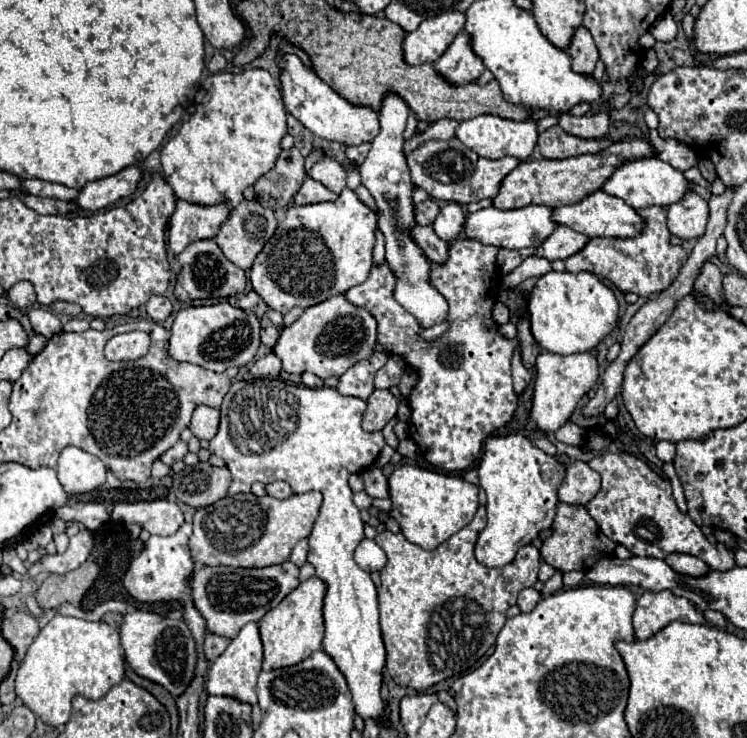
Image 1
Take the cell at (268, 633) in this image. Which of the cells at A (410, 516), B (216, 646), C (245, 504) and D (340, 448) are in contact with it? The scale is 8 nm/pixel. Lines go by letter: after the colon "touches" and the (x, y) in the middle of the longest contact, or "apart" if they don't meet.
A: apart
B: apart
C: apart
D: touches (323, 607)

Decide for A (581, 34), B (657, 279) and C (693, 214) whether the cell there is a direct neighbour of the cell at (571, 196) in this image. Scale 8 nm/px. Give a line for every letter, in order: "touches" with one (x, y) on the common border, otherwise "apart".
A: apart
B: apart
C: apart

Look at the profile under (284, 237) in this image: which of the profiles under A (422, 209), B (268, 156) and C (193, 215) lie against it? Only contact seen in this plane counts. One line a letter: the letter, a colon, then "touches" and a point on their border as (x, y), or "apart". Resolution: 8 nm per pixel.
A: apart
B: apart
C: apart

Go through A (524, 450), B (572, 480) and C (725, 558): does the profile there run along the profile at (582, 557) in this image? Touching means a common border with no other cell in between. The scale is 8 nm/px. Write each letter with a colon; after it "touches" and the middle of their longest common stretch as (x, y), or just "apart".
A: touches (554, 514)
B: touches (571, 503)
C: touches (599, 527)

